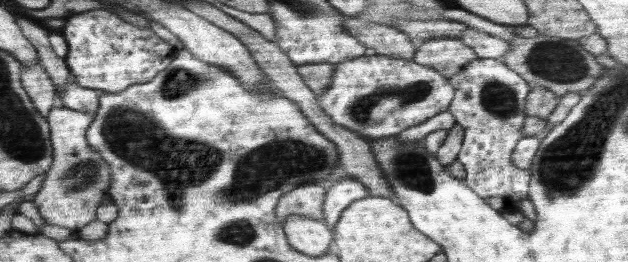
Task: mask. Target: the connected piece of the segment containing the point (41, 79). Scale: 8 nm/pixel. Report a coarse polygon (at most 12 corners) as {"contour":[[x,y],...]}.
{"contour":[[35,65],[22,67],[21,83],[41,117],[55,106],[53,81]]}

